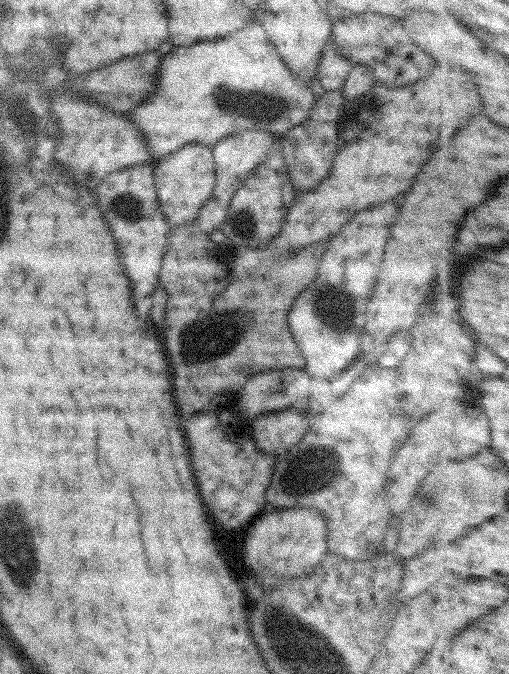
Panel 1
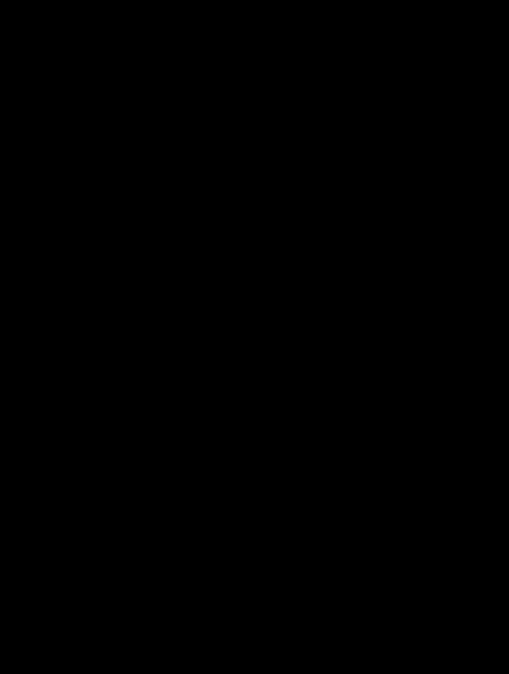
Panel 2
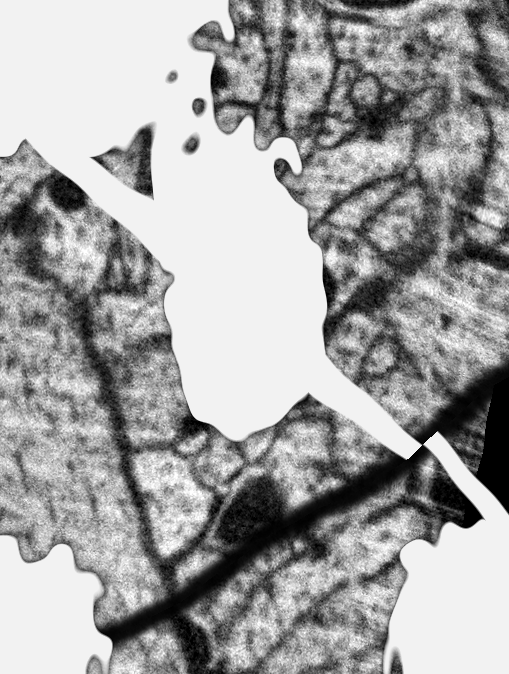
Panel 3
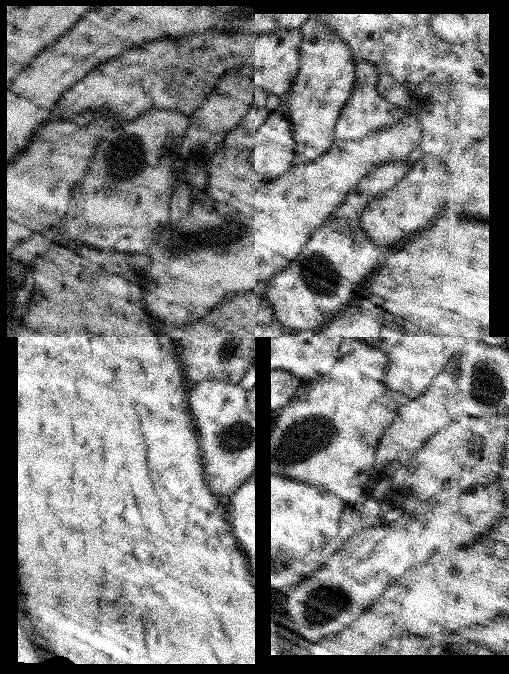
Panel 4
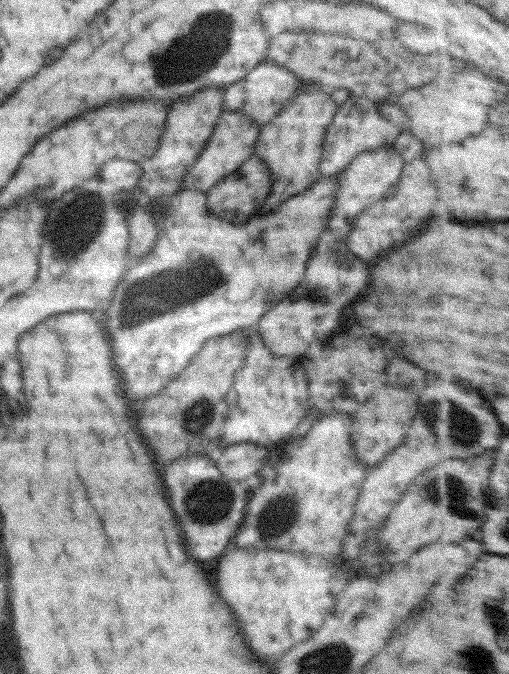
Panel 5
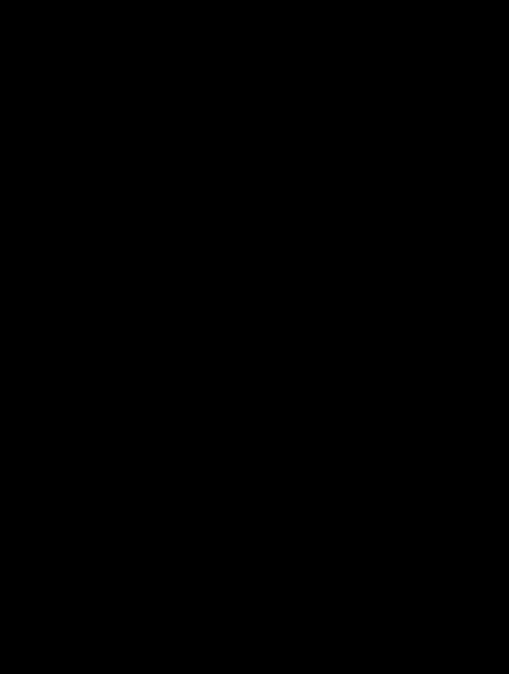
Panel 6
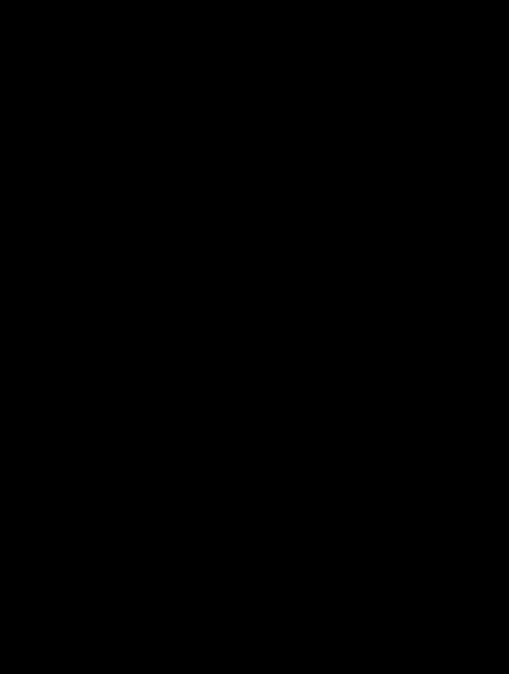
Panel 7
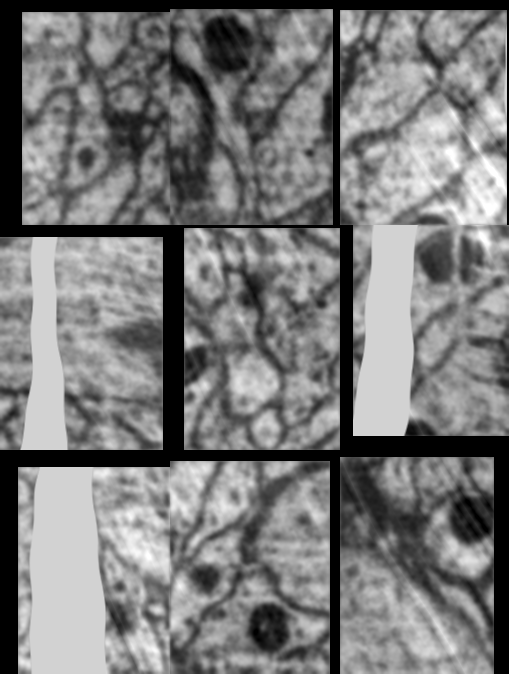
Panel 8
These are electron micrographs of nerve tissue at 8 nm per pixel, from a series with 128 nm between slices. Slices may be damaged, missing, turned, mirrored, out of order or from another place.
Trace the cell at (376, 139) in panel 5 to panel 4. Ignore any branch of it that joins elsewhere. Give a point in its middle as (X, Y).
(364, 111)

